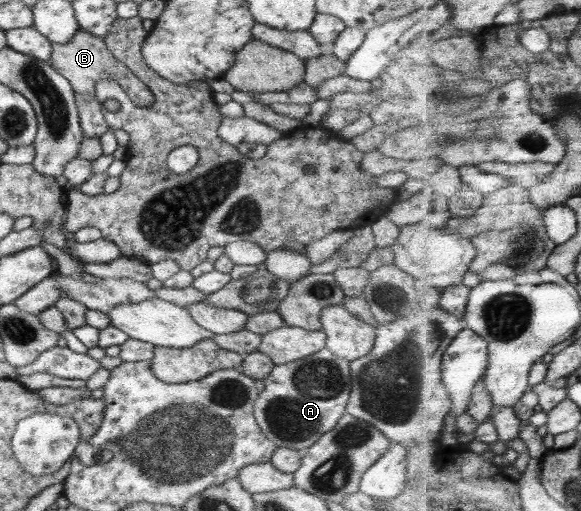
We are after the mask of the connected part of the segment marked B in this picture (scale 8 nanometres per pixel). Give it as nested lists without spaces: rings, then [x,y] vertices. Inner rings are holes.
[[[79,28],[71,40],[65,44],[51,43],[51,50],[50,66],[67,79],[73,88],[84,137],[100,138],[109,131],[103,111],[101,111],[102,106],[96,98],[95,88],[99,80],[113,80],[136,106],[145,108],[154,102],[151,90],[133,72],[129,71],[129,68],[126,68],[121,61],[113,56],[101,37]]]

